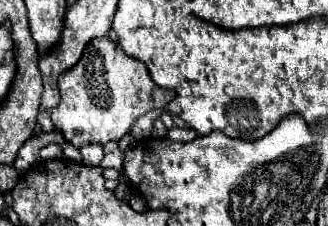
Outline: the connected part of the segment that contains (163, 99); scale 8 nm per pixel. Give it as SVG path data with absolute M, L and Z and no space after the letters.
M109 38L91 40L81 60L59 76L59 92L61 102L51 110L51 120L75 148L123 138L141 114L163 110L175 96L175 92L163 90L151 80L149 70L141 60L123 54Z

